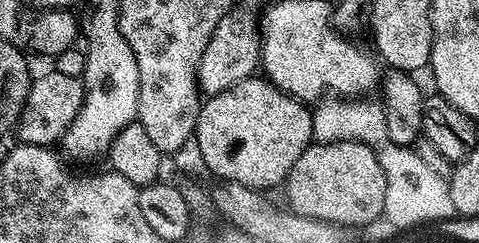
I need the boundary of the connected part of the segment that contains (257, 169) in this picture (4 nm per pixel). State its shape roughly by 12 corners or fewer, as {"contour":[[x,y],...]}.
{"contour":[[254,76],[202,101],[205,168],[288,179],[314,141],[306,103]]}

